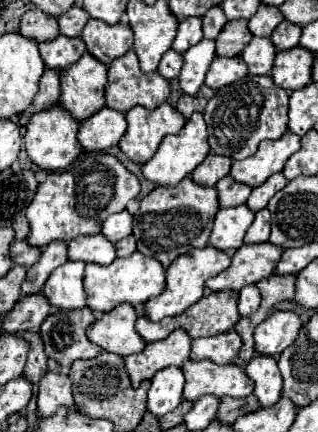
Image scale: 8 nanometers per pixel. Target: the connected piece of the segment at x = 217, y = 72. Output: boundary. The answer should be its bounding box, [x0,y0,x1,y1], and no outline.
[206,57,248,89]

